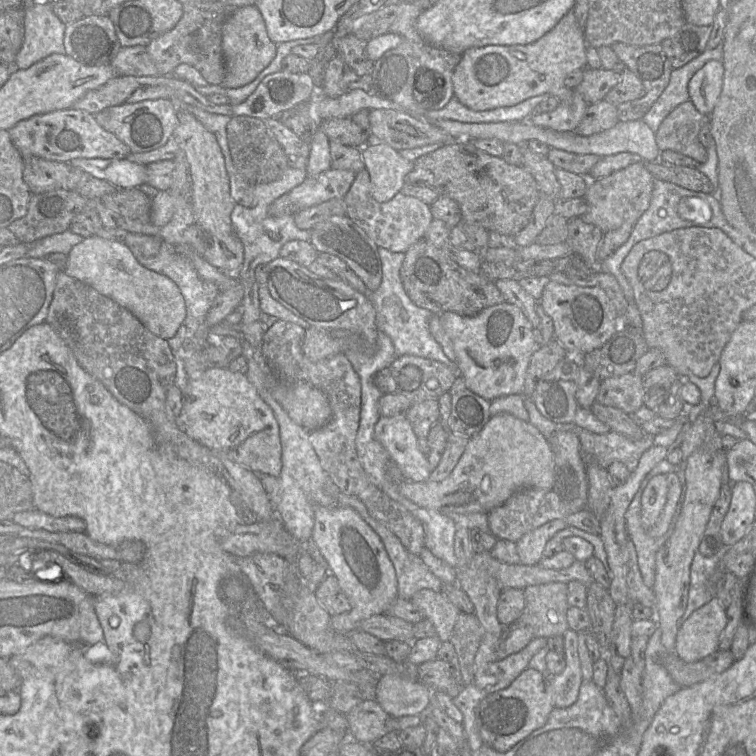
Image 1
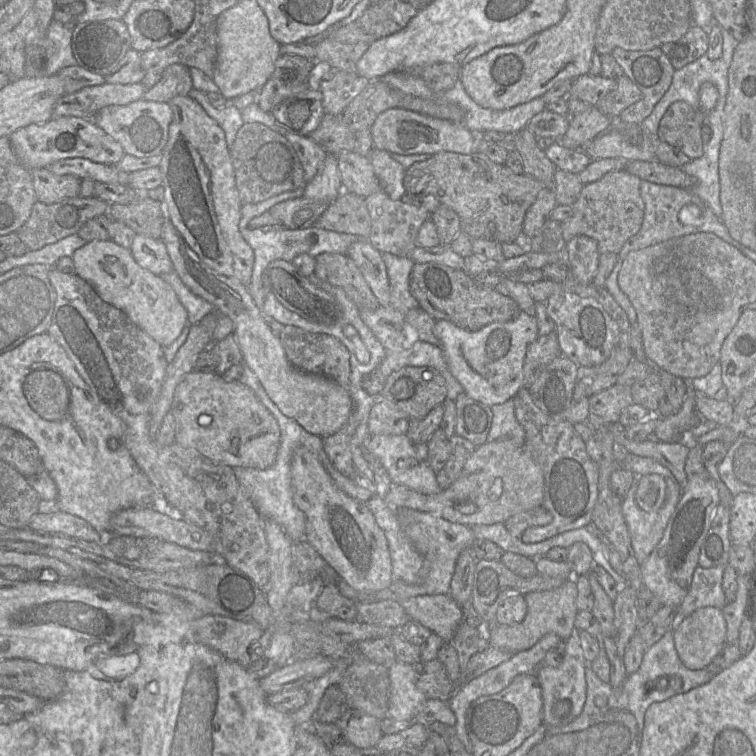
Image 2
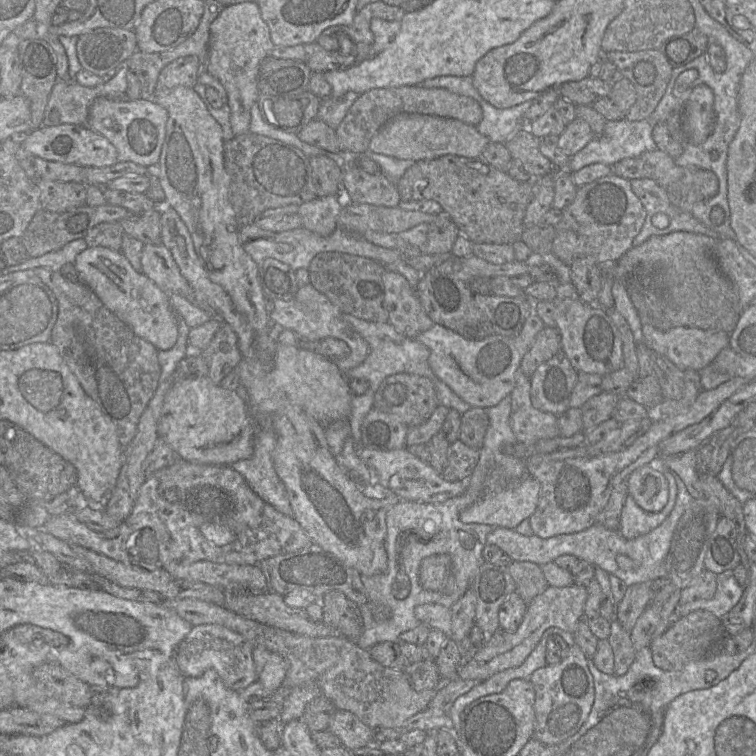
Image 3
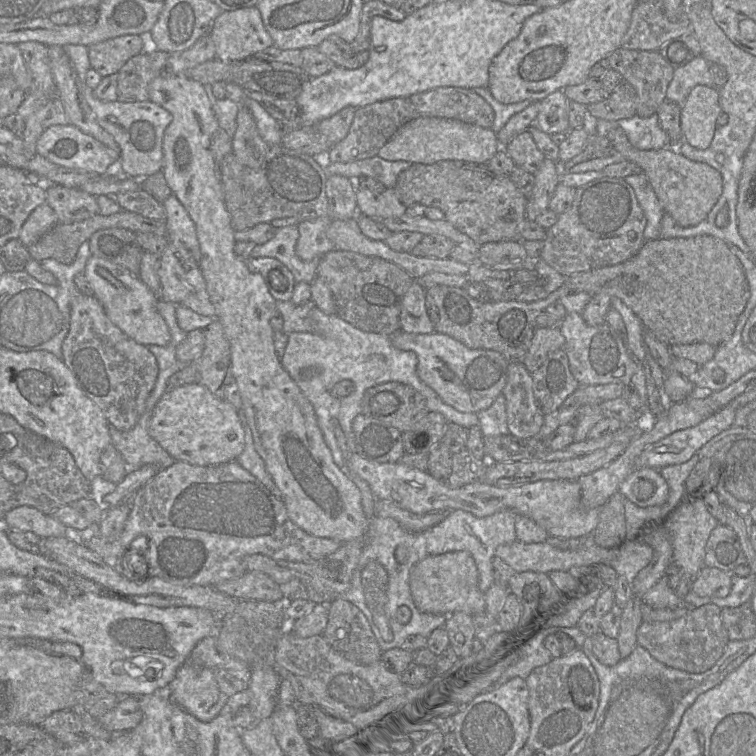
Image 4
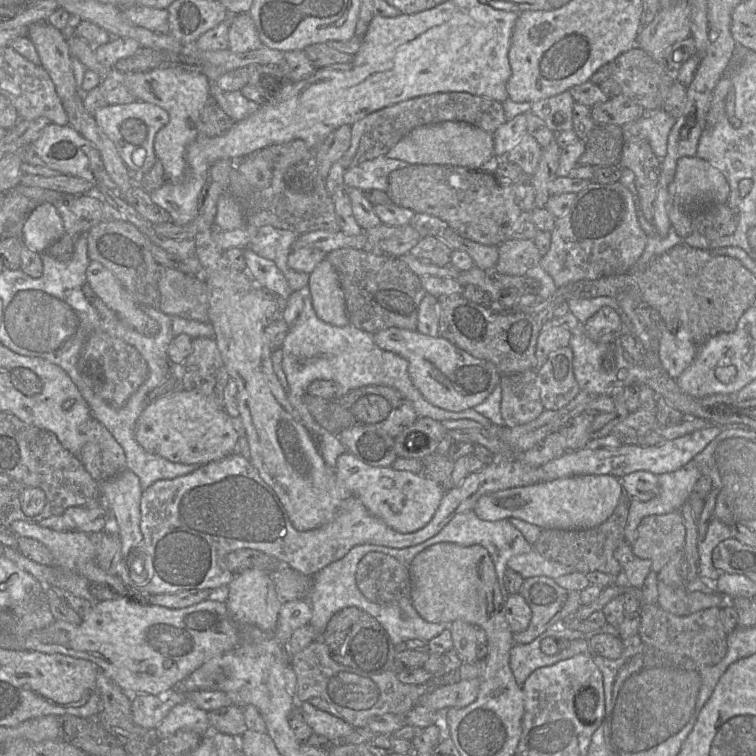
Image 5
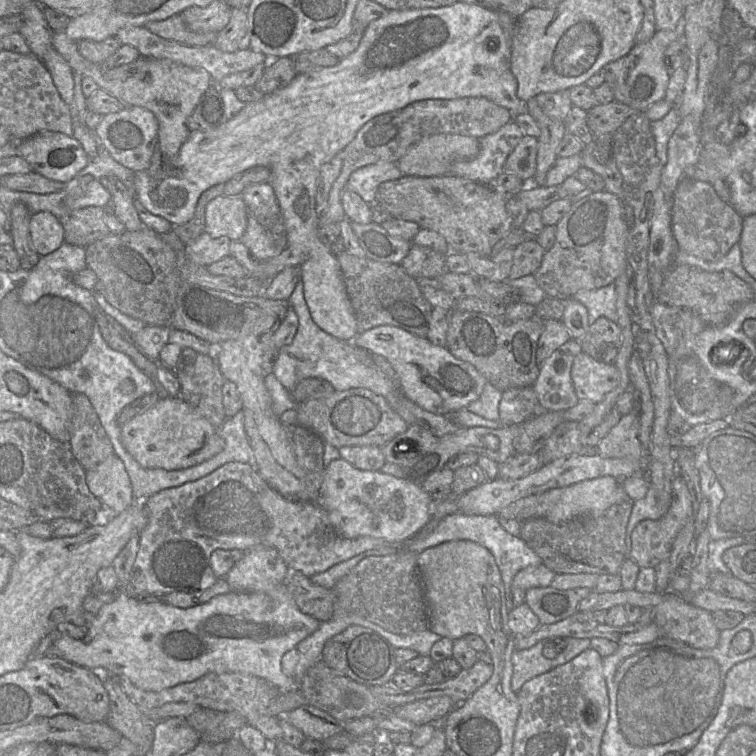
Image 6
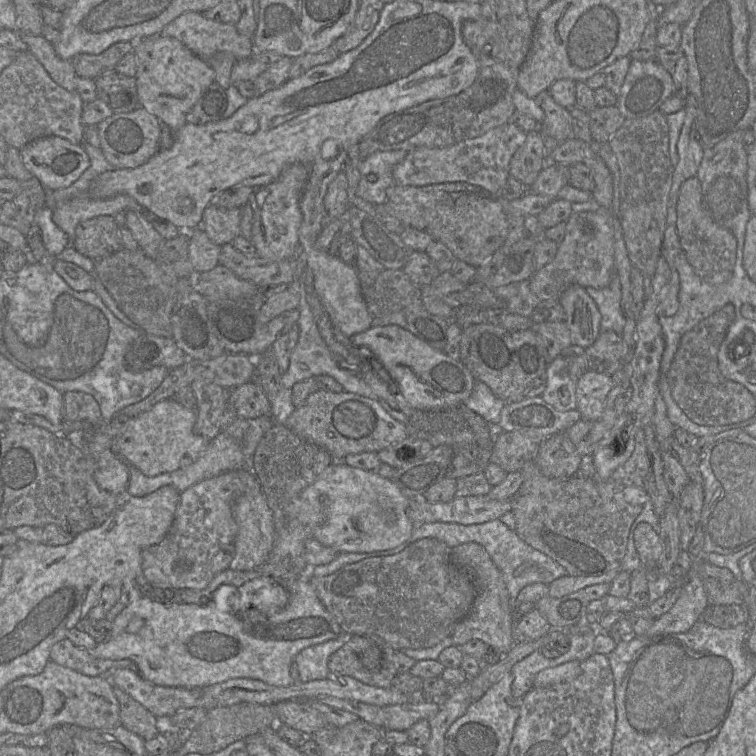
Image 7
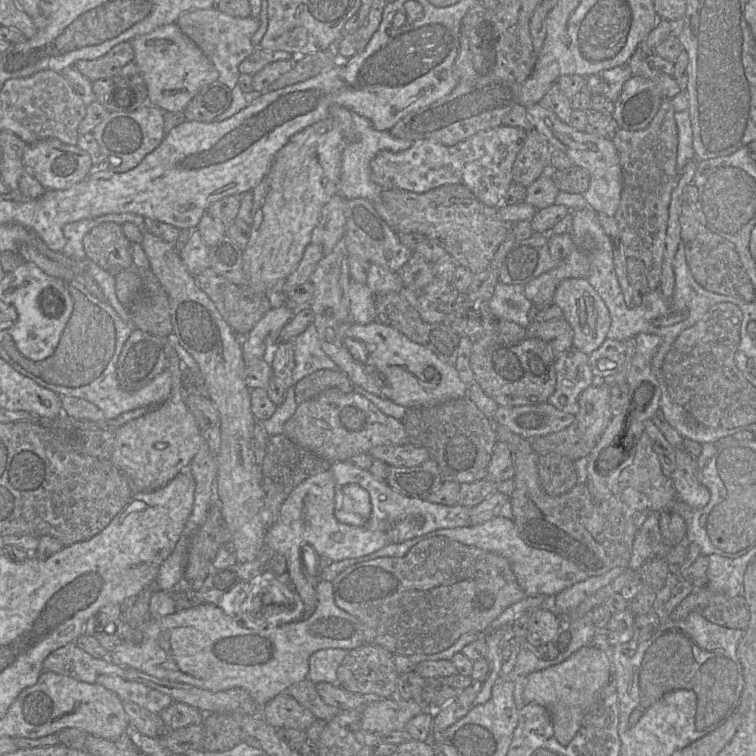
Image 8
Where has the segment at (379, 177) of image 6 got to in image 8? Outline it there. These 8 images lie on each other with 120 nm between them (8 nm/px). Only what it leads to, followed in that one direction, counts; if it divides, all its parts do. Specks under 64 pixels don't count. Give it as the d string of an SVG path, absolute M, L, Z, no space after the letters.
M352 112L351 117L354 123L355 141L347 143L343 150L339 193L346 200L364 198L374 201L381 195L384 189L371 179L371 161L383 150L394 153L407 150L412 146L413 141L393 137L389 131L378 131L369 119L355 112Z

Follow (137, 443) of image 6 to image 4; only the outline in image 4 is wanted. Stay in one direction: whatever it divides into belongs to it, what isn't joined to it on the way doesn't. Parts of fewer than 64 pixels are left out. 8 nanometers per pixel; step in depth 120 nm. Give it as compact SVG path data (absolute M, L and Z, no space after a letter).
M200 383L167 390L153 410L148 431L172 458L191 465L224 464L236 460L245 447L245 431L237 410Z

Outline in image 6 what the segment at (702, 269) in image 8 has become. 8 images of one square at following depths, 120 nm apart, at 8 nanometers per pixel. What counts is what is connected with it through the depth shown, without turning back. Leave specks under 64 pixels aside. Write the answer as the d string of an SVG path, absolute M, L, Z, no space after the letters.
M686 177L680 181L673 196L672 207L672 233L679 251L716 262L734 245L740 244L742 230L743 217L730 203L717 195L710 183Z

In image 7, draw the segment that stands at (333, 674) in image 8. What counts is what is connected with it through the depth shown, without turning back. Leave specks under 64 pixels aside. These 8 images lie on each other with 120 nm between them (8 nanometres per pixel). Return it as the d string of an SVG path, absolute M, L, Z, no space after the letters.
M342 633L336 639L301 650L294 660L299 671L300 681L306 683L328 678L331 675L328 668L329 657L344 645L348 635Z

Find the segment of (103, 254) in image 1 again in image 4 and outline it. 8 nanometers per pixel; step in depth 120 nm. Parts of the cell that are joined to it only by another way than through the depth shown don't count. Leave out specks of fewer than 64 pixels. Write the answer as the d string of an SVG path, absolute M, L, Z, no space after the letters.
M94 255L88 259L83 273L106 315L126 335L145 346L169 344L171 334L168 325L156 307L159 296L153 293L139 276L133 275L123 266Z

